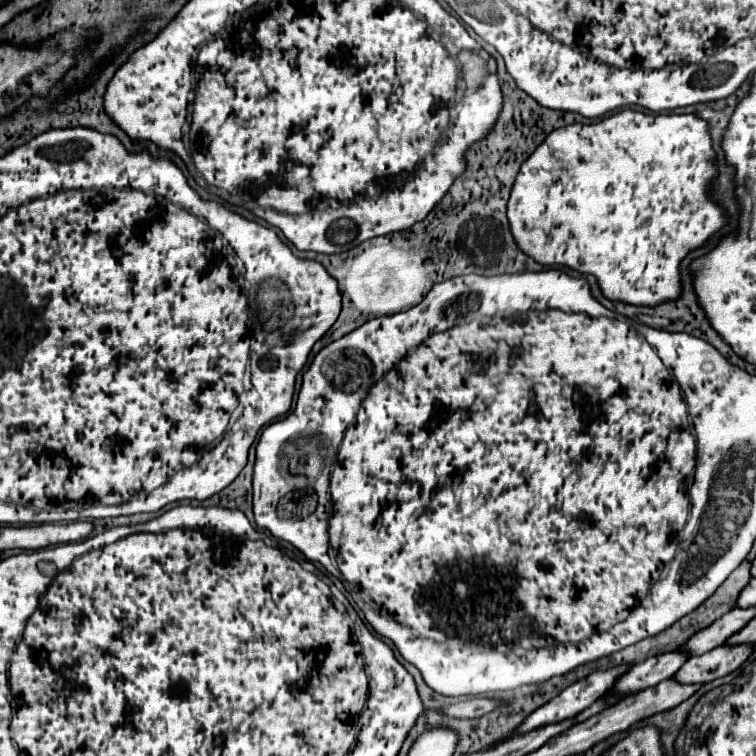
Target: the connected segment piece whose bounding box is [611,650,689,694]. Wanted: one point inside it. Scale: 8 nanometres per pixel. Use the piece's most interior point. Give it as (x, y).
(652, 671)

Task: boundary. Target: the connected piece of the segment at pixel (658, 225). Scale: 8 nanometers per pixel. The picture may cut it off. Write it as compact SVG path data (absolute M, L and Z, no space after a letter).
M621 110L613 116L607 116L593 124L571 124L565 128L557 128L547 136L547 142L543 142L521 166L521 172L517 174L509 204L507 204L507 218L511 224L511 232L519 248L529 254L535 262L541 262L543 266L553 264L565 264L581 274L593 274L599 280L599 286L603 294L609 300L621 300L635 306L657 306L665 300L675 300L681 294L679 286L679 262L681 258L701 246L707 236L713 232L719 232L727 220L723 218L721 210L709 200L707 188L711 178L717 174L717 166L713 164L713 150L711 150L711 138L707 132L707 122L695 118L693 114L643 114L633 110Z

